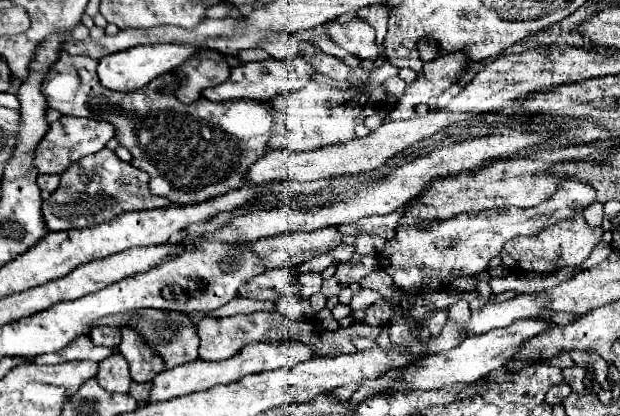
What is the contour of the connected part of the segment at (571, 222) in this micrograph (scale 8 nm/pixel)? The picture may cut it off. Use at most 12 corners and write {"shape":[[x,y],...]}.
{"shape":[[583,212],[501,250],[513,272],[551,274],[587,260],[603,228]]}

